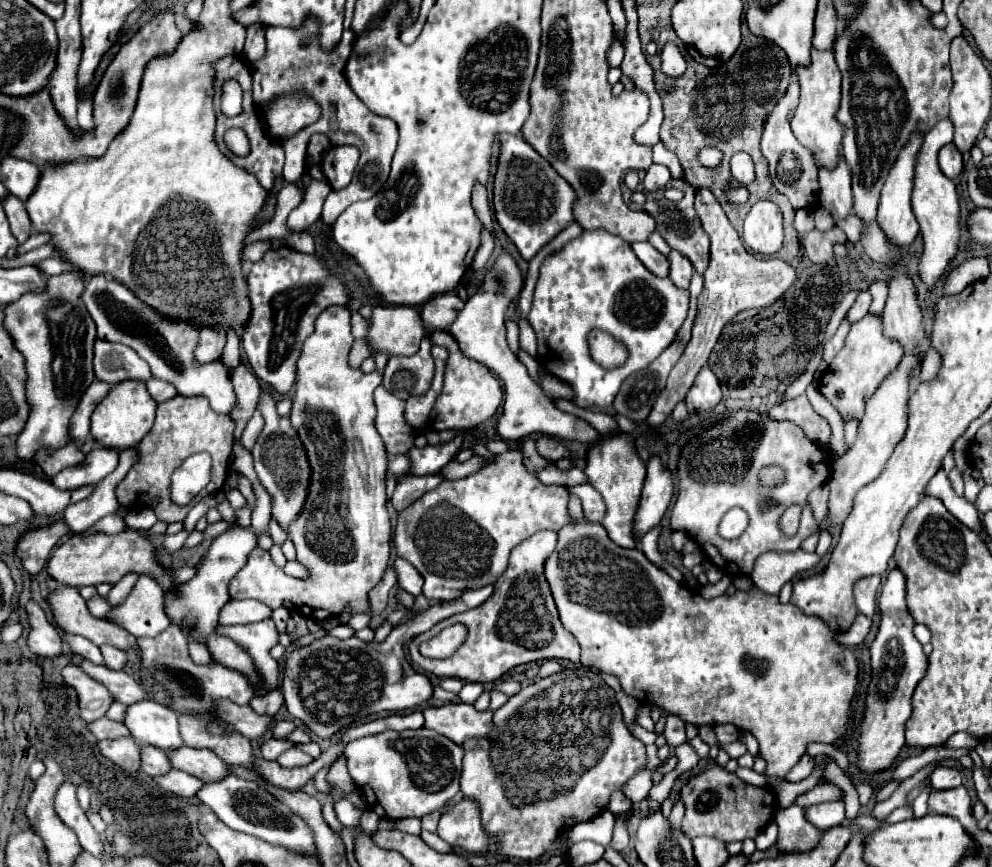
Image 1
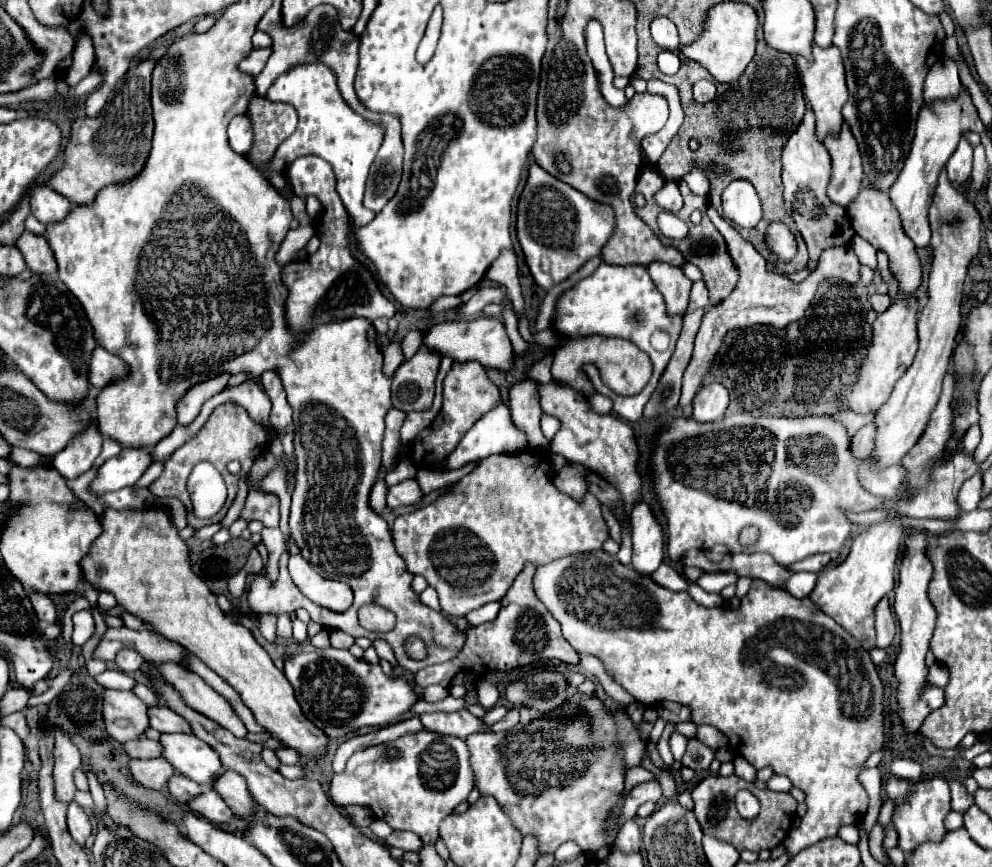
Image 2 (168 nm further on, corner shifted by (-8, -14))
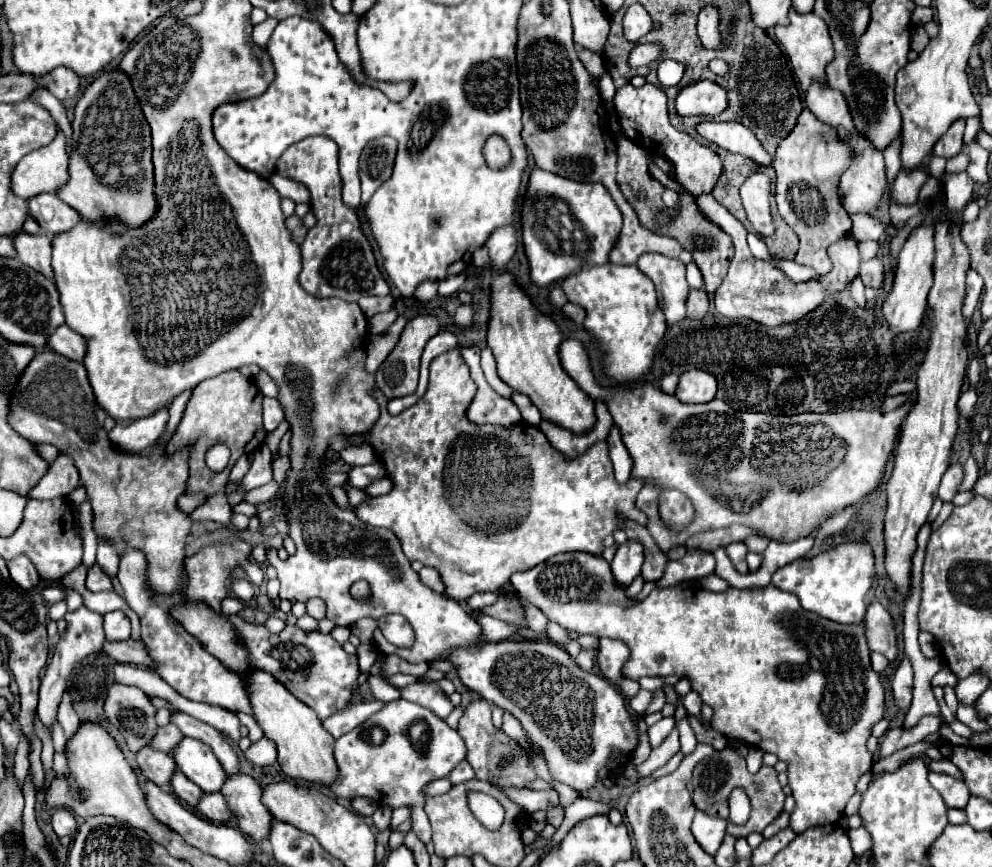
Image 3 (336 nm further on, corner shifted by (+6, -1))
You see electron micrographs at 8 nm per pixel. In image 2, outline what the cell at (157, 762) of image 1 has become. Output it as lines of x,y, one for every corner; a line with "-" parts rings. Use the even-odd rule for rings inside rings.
174,773
170,777
170,783
168,783
168,793
178,801
178,803
186,803
188,799
192,799
194,795
198,795
200,791
204,791
202,785
194,783
192,779
186,779
182,777
180,773

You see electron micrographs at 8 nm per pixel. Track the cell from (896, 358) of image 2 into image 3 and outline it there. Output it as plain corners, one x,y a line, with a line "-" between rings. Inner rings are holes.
916,226
906,238
900,254
892,292
888,294
882,314
896,334
912,332
920,326
926,310
926,298
932,288
932,262
934,262
934,226

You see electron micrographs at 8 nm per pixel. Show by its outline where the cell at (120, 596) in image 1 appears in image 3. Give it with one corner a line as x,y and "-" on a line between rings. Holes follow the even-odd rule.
104,640
102,652
108,654
110,658
118,660
118,662
128,662
128,664
136,664
142,668
148,668
148,654
146,648
142,644
142,640
124,640
124,642
108,642

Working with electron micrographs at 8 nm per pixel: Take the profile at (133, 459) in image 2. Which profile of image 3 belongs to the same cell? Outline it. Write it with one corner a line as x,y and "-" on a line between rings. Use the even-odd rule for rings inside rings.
164,406
164,410
158,410
156,414
152,414
152,418
118,422
108,432
108,436
118,450
140,454
140,452
152,448
160,440
160,436
166,432
168,418
170,418
168,406

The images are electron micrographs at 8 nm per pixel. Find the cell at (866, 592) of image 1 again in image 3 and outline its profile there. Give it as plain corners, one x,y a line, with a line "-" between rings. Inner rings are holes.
876,598
870,600
870,606
868,606
866,618
864,618
864,626
866,626
870,650
884,654
888,658
888,662
894,664
898,658
898,636
894,630
894,620

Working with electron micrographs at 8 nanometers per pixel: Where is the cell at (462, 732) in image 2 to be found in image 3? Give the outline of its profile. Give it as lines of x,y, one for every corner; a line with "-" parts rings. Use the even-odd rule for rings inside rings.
414,682
410,686
404,686
400,692
402,692
404,700
416,702
416,704
428,708
440,718
446,718
454,710
452,702
448,700
448,696
442,692
442,688
436,682
426,682
426,684

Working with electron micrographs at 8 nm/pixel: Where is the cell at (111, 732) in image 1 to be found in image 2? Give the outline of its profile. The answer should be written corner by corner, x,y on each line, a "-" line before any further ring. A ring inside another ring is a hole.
132,739
130,743
124,743
122,749
126,749
126,755
138,757
138,759
152,759
160,755
160,743
150,739

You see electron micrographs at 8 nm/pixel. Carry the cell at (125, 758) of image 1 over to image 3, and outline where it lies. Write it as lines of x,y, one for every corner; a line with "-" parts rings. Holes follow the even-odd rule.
142,748
136,754
136,762
146,778
150,778
158,786
170,786
172,774
178,770
174,758
170,754
160,754
152,748

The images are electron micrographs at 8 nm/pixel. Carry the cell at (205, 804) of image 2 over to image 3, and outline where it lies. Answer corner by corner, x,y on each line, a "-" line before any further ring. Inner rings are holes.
204,794
204,798
198,802
196,810
210,822
232,822
234,820
222,794

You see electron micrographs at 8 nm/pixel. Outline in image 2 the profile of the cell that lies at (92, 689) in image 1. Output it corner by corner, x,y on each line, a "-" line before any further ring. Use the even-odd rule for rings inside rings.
102,691
102,717
106,733
118,743
142,737
148,727
146,703
142,703
132,691

